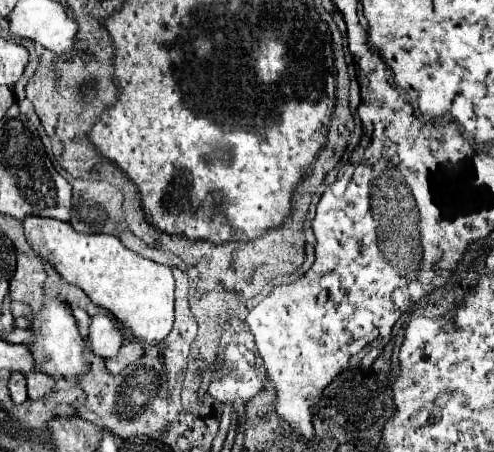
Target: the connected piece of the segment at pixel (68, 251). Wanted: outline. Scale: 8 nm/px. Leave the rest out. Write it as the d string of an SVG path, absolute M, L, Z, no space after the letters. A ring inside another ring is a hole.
M25 216L25 238L29 246L47 260L57 274L73 286L79 286L93 304L113 312L113 316L149 344L161 342L173 326L173 272L165 264L157 264L149 258L123 246L113 234L81 234L75 232L69 222L43 216Z

